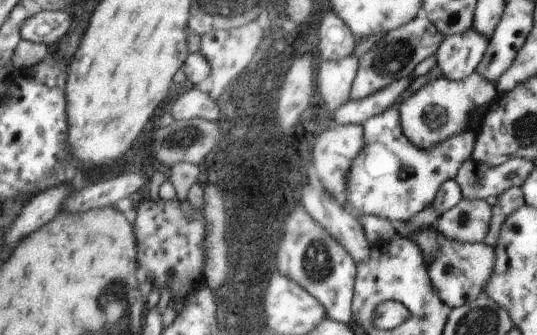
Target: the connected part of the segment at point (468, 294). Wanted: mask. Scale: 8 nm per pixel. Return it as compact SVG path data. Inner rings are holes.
M435 227L431 229L437 235L439 251L435 253L435 259L427 265L427 275L431 279L431 285L437 297L451 309L457 309L461 305L475 301L479 295L485 293L485 285L491 279L491 273L495 269L495 249L483 241L481 243L457 243L457 241L451 241L439 235Z

